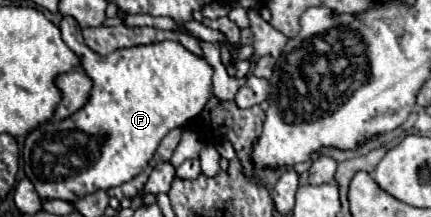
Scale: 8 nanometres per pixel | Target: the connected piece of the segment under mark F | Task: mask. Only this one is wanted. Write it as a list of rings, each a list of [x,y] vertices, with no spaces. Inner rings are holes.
[[[62,16],[60,32],[64,42],[72,48],[72,52],[82,56],[82,68],[94,82],[90,102],[62,122],[46,122],[36,130],[32,130],[26,136],[22,160],[24,160],[24,172],[34,184],[40,198],[76,200],[78,196],[92,194],[96,190],[108,190],[120,186],[132,180],[136,174],[140,174],[148,166],[160,140],[170,130],[186,126],[200,114],[200,110],[204,110],[208,98],[212,96],[214,68],[208,64],[204,56],[196,56],[188,52],[184,46],[180,46],[180,42],[170,42],[170,40],[134,48],[122,48],[108,56],[98,56],[84,42],[80,42],[82,32],[76,18],[72,16]]]

